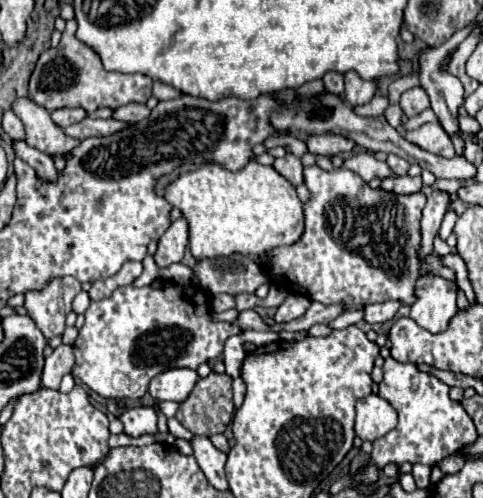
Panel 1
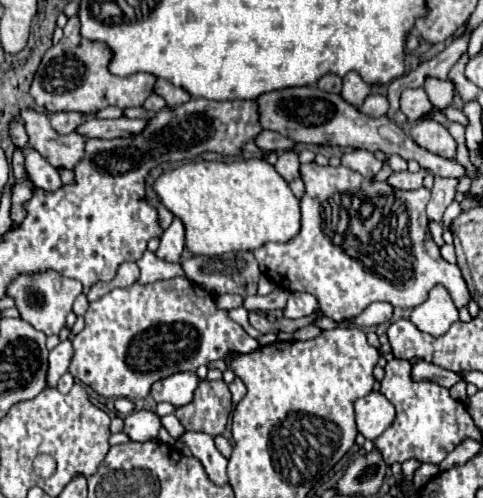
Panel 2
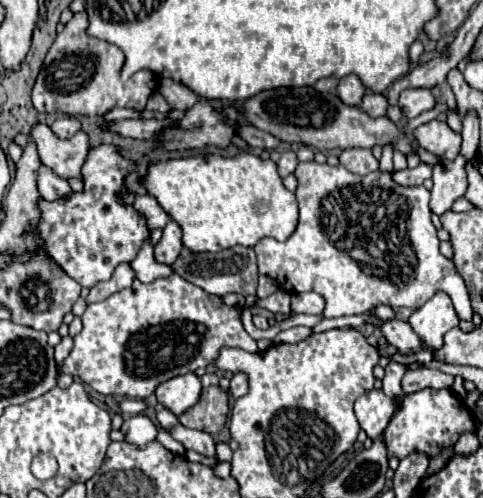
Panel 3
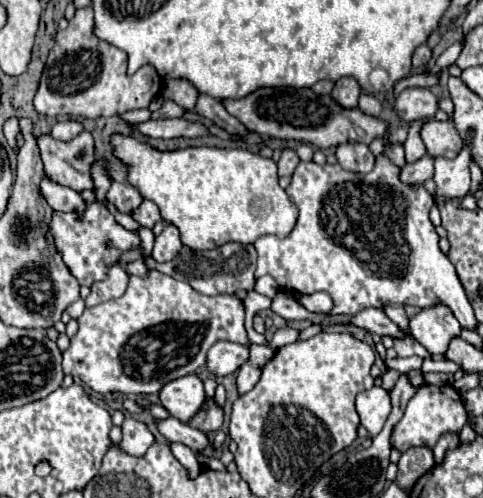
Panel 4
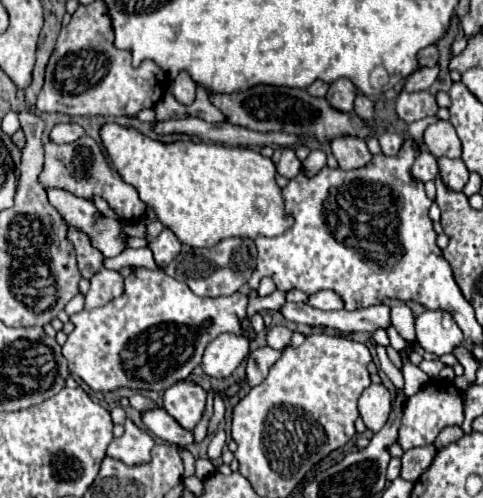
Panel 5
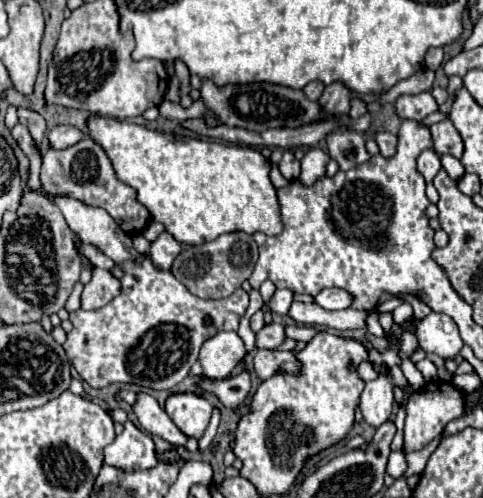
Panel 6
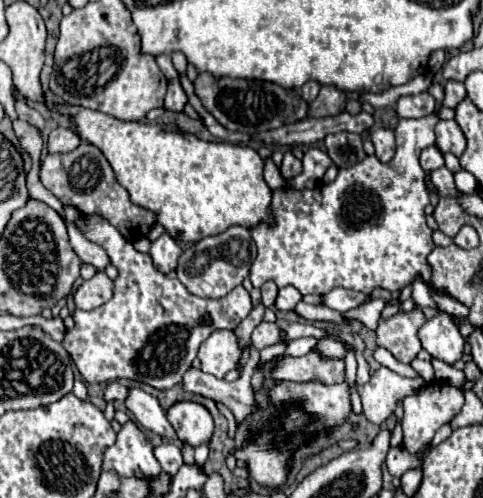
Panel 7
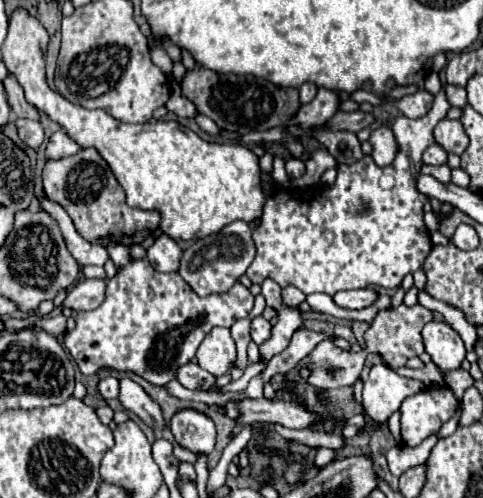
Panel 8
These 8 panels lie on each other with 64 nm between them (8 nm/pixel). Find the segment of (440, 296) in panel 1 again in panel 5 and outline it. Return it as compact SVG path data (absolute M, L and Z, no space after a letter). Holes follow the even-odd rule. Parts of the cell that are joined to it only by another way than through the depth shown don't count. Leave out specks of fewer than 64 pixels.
M432 310L416 316L416 338L426 352L436 356L450 354L464 342L464 336L452 316L448 316L448 312Z

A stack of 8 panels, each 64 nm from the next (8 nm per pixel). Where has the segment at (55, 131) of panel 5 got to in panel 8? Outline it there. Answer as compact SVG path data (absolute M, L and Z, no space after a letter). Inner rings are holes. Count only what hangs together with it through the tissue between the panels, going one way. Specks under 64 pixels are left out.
M58 130L48 140L46 160L58 160L58 158L64 158L64 156L72 156L78 150L80 150L80 146L70 136L64 136L64 130Z

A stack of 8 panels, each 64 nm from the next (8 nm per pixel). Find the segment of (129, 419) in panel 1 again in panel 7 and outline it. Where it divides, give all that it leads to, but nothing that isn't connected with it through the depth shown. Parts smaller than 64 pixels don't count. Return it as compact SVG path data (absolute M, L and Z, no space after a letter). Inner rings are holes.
M128 420L118 432L116 444L106 448L102 470L112 470L122 478L140 478L150 482L154 482L162 472L154 458L150 440L132 420Z

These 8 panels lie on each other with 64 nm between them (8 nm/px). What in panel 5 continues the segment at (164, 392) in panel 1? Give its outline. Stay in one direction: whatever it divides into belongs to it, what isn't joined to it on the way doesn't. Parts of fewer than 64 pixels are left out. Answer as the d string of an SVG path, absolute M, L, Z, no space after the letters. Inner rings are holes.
M176 382L164 392L164 410L186 430L194 430L206 408L206 392L196 382Z

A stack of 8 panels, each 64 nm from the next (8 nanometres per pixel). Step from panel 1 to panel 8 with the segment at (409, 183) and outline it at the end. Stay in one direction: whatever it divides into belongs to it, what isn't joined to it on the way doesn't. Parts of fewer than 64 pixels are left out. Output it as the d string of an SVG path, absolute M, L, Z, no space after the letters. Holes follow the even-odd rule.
M432 144L432 146L426 148L424 154L422 154L422 162L424 162L424 164L440 166L440 164L444 164L446 160L448 160L448 152L446 152L442 146L438 146L438 144Z

